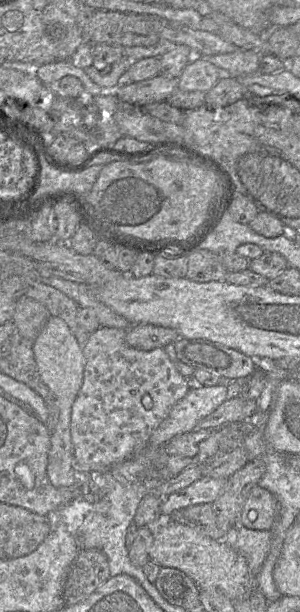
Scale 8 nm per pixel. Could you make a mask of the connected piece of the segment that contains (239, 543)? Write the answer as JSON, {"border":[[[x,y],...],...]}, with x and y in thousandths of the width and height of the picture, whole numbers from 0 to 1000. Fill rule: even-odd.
{"border":[[[793,858],[760,868],[750,882],[820,912],[833,936],[853,944],[900,899],[903,866],[847,866]]]}

